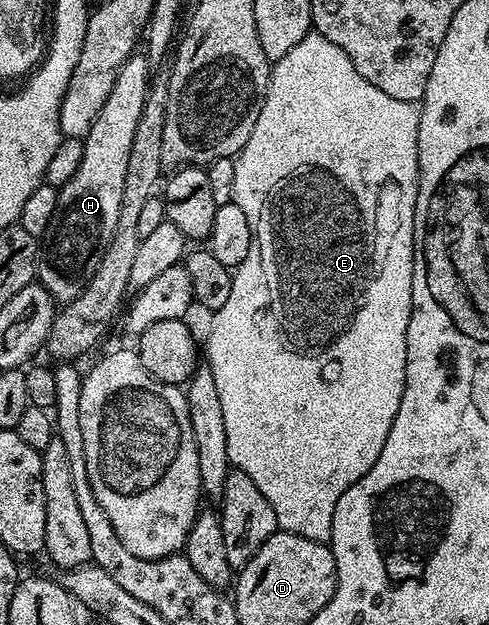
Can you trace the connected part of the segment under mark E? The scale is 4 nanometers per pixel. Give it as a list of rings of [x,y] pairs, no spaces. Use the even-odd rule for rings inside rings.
[[[316,30],[310,31],[309,35],[299,42],[299,46],[291,46],[283,58],[279,58],[272,65],[269,73],[269,89],[265,95],[263,106],[259,110],[259,118],[255,122],[255,130],[251,130],[251,138],[243,146],[243,150],[237,153],[233,165],[235,166],[235,186],[233,187],[232,203],[247,214],[247,222],[251,226],[253,241],[251,252],[247,258],[233,272],[233,285],[227,302],[223,302],[221,308],[212,313],[213,321],[209,324],[209,360],[207,366],[215,374],[215,390],[219,390],[219,403],[223,405],[223,427],[227,429],[227,458],[230,465],[236,471],[247,474],[255,486],[259,486],[259,494],[271,502],[271,510],[275,510],[277,527],[282,532],[299,534],[303,538],[311,538],[320,544],[326,543],[331,534],[331,522],[335,514],[335,506],[339,498],[343,498],[343,490],[347,490],[363,474],[375,466],[375,458],[379,458],[379,450],[383,450],[383,442],[387,442],[387,434],[391,430],[391,422],[395,422],[395,414],[399,410],[399,402],[403,398],[405,389],[405,367],[407,366],[407,326],[413,309],[413,219],[415,218],[415,202],[417,201],[417,139],[419,138],[419,122],[421,121],[420,107],[414,101],[391,98],[391,94],[383,94],[379,86],[371,86],[359,70],[351,62],[351,58],[335,42],[327,42]]]

